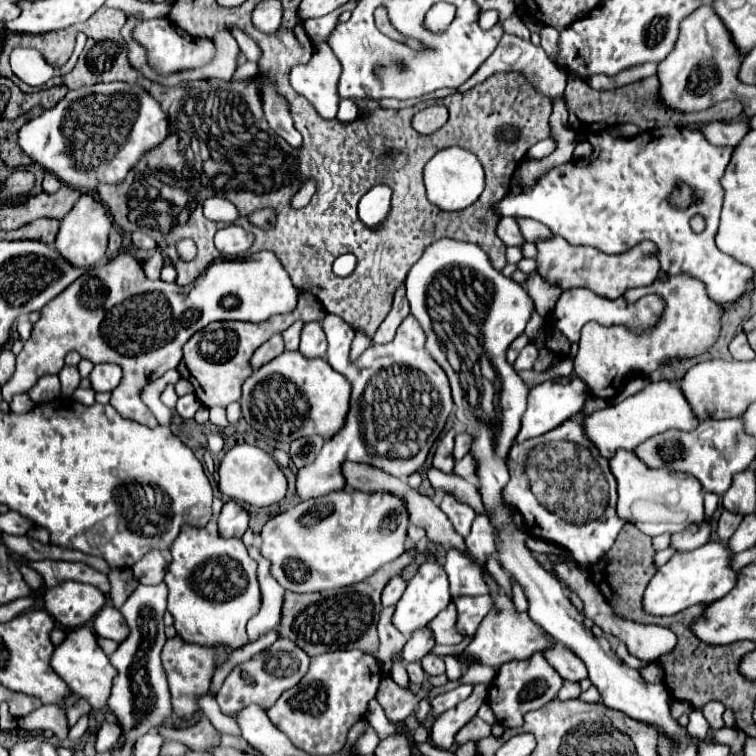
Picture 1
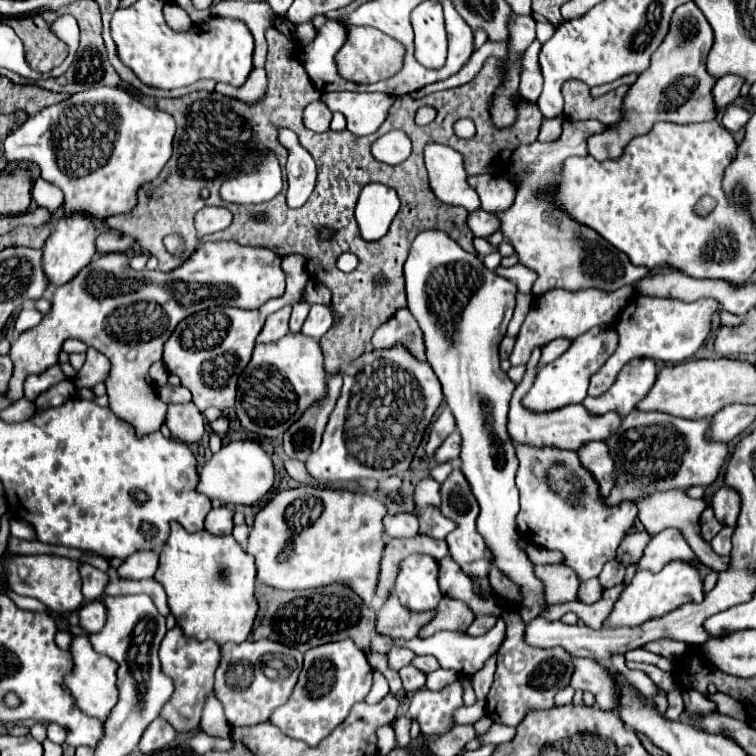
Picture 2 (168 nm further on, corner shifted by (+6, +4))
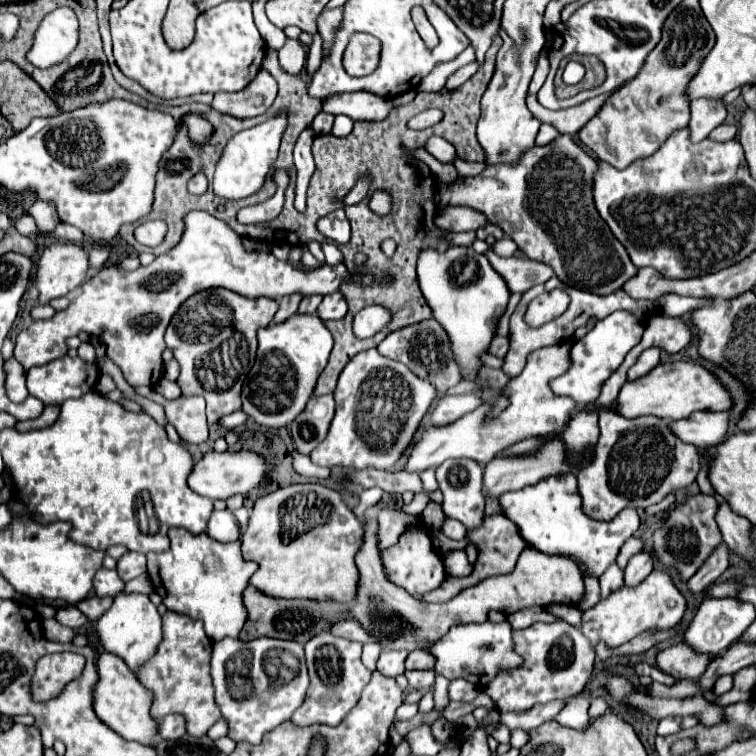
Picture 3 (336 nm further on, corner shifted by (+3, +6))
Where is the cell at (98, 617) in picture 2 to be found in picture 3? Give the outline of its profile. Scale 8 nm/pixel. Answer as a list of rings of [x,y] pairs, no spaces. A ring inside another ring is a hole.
[[[76,606],[58,610],[56,620],[58,620],[60,624],[64,624],[64,626],[70,626],[72,630],[82,630],[82,626],[88,624],[88,618],[86,618],[86,616],[84,616]]]

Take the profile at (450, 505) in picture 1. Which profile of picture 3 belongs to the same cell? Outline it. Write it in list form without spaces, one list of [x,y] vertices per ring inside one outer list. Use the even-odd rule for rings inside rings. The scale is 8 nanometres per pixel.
[[[446,518],[446,520],[444,520],[442,532],[444,532],[448,538],[454,538],[454,540],[462,540],[462,538],[464,538],[464,526],[462,526],[458,520],[452,520],[452,518]]]

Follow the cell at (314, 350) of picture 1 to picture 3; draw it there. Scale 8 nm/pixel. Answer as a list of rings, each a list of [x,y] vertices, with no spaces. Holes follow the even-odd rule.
[[[334,292],[334,294],[328,294],[328,296],[322,298],[316,314],[318,314],[318,318],[322,322],[326,322],[326,320],[340,320],[340,318],[344,318],[346,310],[348,310],[348,306],[346,306],[344,296],[340,292]]]

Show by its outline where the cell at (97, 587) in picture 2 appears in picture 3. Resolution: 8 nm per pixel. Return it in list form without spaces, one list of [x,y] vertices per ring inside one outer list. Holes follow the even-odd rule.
[[[100,568],[94,576],[94,592],[98,596],[116,596],[124,590],[124,582],[116,574],[116,570]]]

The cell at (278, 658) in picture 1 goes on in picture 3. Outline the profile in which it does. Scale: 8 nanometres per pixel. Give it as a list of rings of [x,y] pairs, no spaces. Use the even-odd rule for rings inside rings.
[[[224,638],[214,642],[210,664],[216,704],[220,706],[222,716],[228,720],[228,736],[236,742],[248,740],[252,744],[260,744],[264,732],[292,716],[308,690],[304,646],[292,640],[256,638],[242,642],[236,638]]]

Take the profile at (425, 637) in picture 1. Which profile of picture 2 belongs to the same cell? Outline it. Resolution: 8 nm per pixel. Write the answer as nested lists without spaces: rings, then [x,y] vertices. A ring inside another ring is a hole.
[[[393,648],[389,654],[387,654],[387,660],[389,660],[389,668],[393,670],[401,670],[403,666],[407,666],[411,660],[415,658],[415,654],[407,648]]]

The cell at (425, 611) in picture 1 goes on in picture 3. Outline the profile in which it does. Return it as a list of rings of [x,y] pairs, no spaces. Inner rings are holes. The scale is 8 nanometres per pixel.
[[[420,526],[408,528],[400,536],[400,540],[398,540],[396,546],[384,550],[382,560],[386,564],[386,572],[388,572],[390,582],[394,582],[396,586],[404,588],[412,596],[422,596],[422,594],[428,594],[428,592],[436,590],[444,582],[444,578],[446,578],[442,560],[440,560],[440,556],[436,554],[436,550],[432,546],[430,534],[424,532]]]

